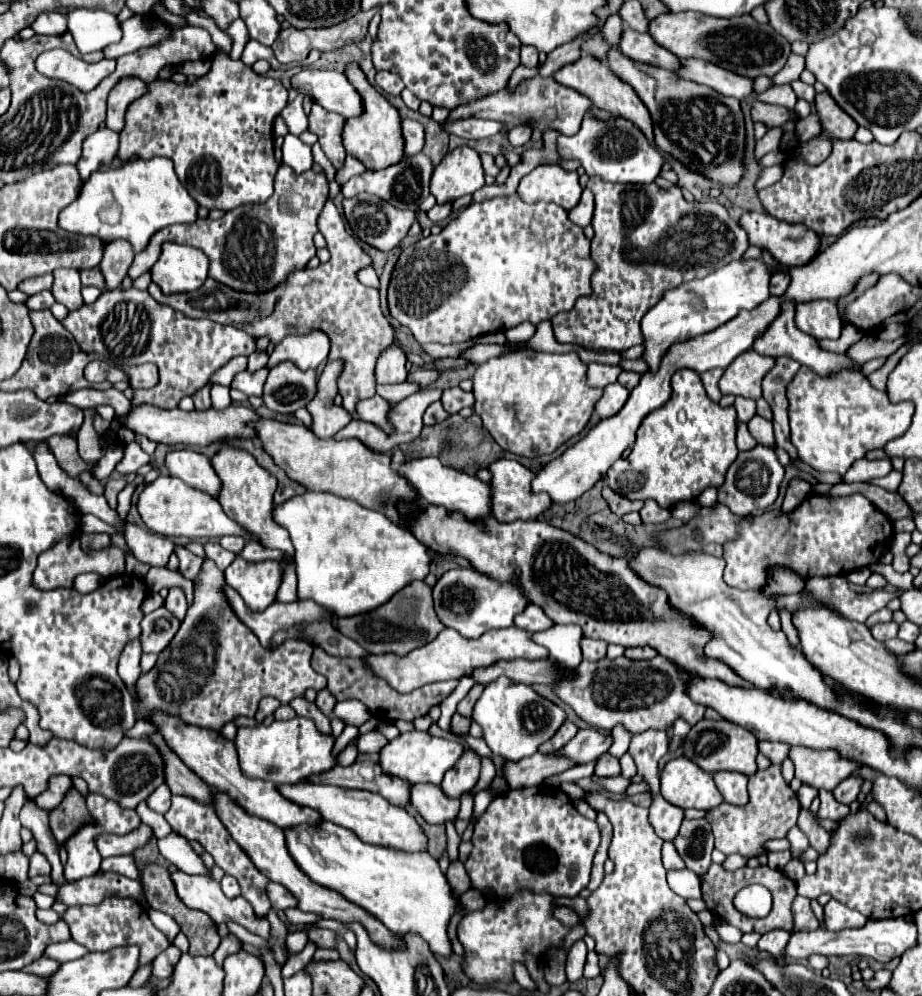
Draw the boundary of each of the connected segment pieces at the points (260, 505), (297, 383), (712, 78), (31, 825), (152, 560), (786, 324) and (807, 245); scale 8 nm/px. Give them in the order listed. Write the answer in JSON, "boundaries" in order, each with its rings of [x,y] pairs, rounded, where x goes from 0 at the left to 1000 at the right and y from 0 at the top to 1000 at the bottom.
{"boundaries":[[[[251,448],[240,450],[229,460],[229,466],[231,466],[235,478],[242,484],[242,490],[240,490],[240,496],[238,496],[238,504],[240,504],[242,512],[244,512],[244,516],[251,522],[255,522],[259,528],[264,528],[272,538],[277,538],[290,550],[307,552],[307,568],[311,568],[316,564],[316,560],[318,560],[318,548],[316,548],[311,532],[307,532],[294,520],[296,494],[300,490],[300,482],[287,470],[283,470],[270,454],[264,454],[264,452],[251,450]]],[[[305,363],[292,371],[285,388],[285,404],[298,414],[316,416],[322,410],[333,408],[342,394],[342,371],[329,373],[318,363]]],[[[745,58],[739,62],[741,62],[741,70],[736,72],[739,78],[752,80],[756,84],[765,84],[784,96],[808,100],[817,92],[817,78],[793,74],[791,70],[784,70],[771,62],[762,62],[754,58]]],[[[29,805],[23,813],[23,827],[31,831],[40,843],[40,853],[47,855],[55,867],[55,884],[60,888],[70,888],[68,882],[68,869],[60,851],[57,837],[53,833],[53,823],[51,823],[51,813],[40,811],[36,805]]],[[[146,526],[136,528],[136,542],[151,564],[175,570],[181,568],[185,558],[185,548],[190,548],[185,542],[177,542],[177,538],[159,534]]],[[[849,305],[849,311],[847,311],[847,317],[843,321],[836,323],[836,327],[830,331],[828,337],[823,337],[817,345],[817,351],[823,353],[825,357],[836,357],[836,359],[847,359],[847,357],[854,357],[854,359],[860,359],[864,361],[869,367],[875,367],[880,371],[884,371],[888,378],[901,378],[901,376],[908,376],[912,371],[927,371],[932,373],[932,365],[925,363],[921,357],[916,355],[903,355],[903,353],[897,353],[888,347],[888,343],[884,339],[880,339],[877,335],[871,335],[869,331],[862,329],[860,325],[860,305]]],[[[808,213],[802,219],[802,227],[806,227],[806,231],[810,233],[810,239],[812,239],[815,247],[832,251],[845,265],[856,267],[856,269],[871,267],[873,263],[877,263],[886,255],[886,249],[888,249],[888,237],[882,231],[877,231],[873,227],[867,227],[867,225],[847,223],[847,221],[843,221],[834,215]]]]}

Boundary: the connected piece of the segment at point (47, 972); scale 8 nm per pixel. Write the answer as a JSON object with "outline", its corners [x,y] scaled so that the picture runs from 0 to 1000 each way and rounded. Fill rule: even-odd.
{"outline":[[[42,962],[42,966],[36,966],[34,970],[27,970],[25,974],[29,974],[29,978],[42,978],[44,982],[55,980],[60,974],[64,972],[64,966],[55,964],[55,962]]]}

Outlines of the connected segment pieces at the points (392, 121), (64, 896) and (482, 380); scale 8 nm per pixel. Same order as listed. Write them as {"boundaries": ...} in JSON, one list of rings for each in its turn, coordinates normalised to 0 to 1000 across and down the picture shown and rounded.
{"boundaries":[[[[379,64],[374,70],[374,76],[379,78],[379,82],[389,90],[392,98],[394,98],[394,114],[389,118],[379,118],[374,122],[374,131],[372,131],[372,147],[376,151],[376,155],[385,157],[389,163],[394,163],[394,167],[400,171],[413,171],[426,165],[437,163],[437,159],[441,159],[439,151],[437,151],[437,135],[435,135],[435,116],[433,112],[398,82],[396,74],[389,70],[387,64]]],[[[112,876],[97,882],[88,882],[79,888],[64,890],[64,896],[60,900],[62,906],[75,908],[107,908],[114,900],[129,898],[140,900],[149,906],[153,906],[153,890],[149,884],[142,884],[138,880],[125,878],[125,876]]],[[[572,349],[530,359],[517,367],[513,396],[513,414],[522,418],[524,432],[528,432],[546,452],[580,460],[598,456],[604,448],[626,438],[639,424],[654,392],[637,386],[637,367],[624,353],[593,355]]]]}

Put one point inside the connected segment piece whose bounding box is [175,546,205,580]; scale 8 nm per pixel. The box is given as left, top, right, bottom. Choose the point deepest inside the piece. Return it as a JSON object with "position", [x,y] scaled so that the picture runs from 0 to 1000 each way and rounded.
{"position":[205,566]}

